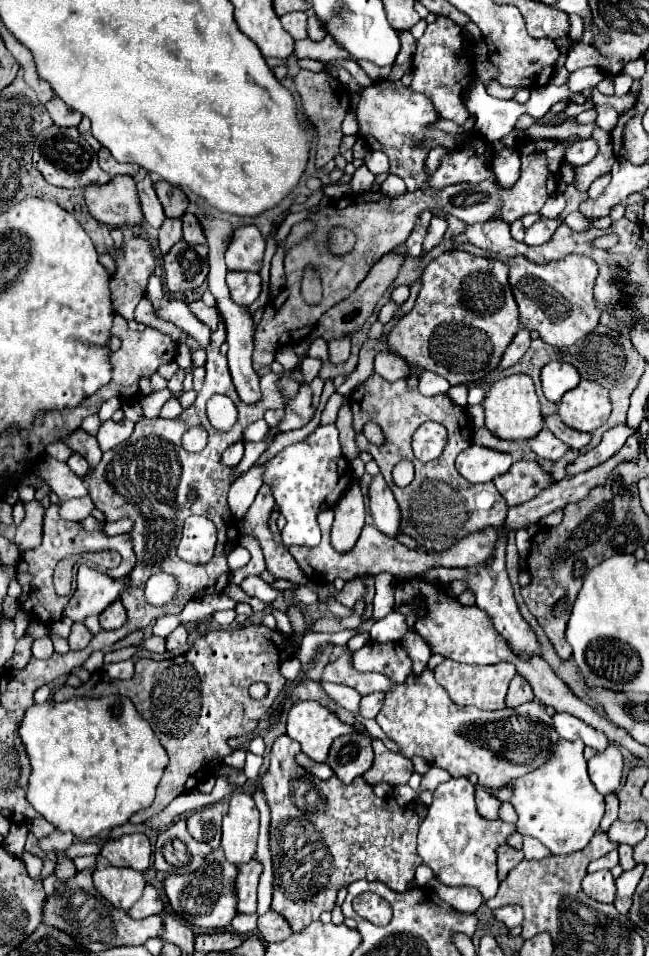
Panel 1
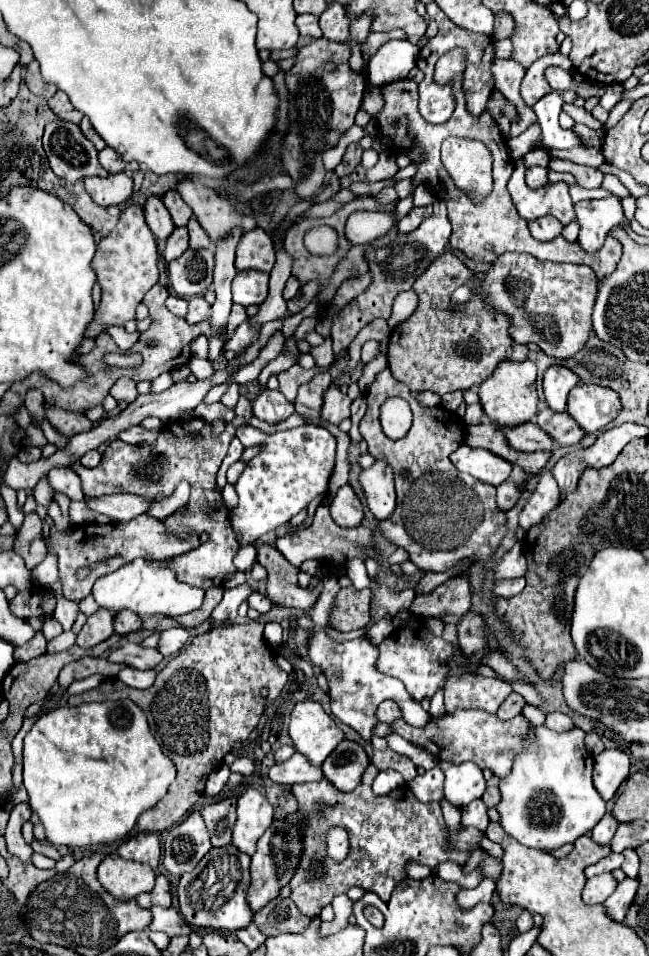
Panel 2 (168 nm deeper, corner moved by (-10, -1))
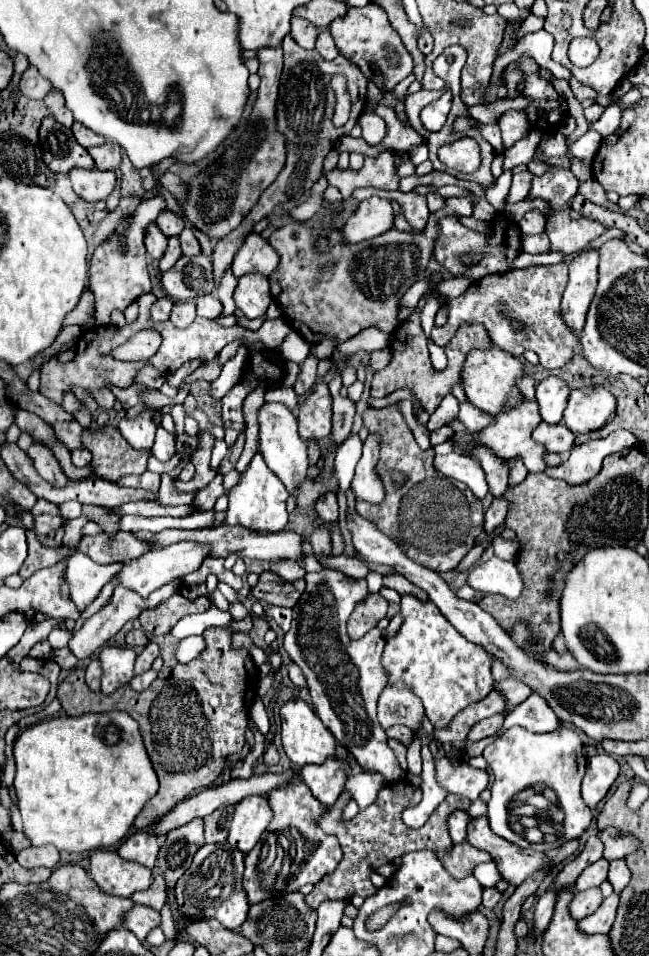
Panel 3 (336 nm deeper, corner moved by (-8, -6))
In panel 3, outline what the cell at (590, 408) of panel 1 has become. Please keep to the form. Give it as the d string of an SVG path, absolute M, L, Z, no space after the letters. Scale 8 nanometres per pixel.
M577 388L571 390L563 422L573 434L599 430L615 416L615 396L607 388Z

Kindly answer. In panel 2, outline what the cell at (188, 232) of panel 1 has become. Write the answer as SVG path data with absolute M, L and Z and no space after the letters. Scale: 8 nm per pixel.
M195 217L187 223L187 229L189 229L189 247L191 249L203 249L203 247L209 247L209 235L201 229L199 221L195 221Z

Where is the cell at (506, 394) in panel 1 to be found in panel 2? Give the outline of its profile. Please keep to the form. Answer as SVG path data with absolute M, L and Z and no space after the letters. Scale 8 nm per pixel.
M503 361L495 369L493 377L485 379L479 387L481 405L487 417L499 427L517 427L531 421L537 415L537 403L539 403L535 377L537 377L537 367L533 361L523 361L523 363Z

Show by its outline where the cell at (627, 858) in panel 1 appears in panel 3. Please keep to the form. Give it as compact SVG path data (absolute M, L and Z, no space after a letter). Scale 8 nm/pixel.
M611 860L609 862L609 874L607 874L607 880L611 882L613 886L613 892L621 892L625 888L625 884L629 882L631 878L631 872L627 870L627 864L623 860Z

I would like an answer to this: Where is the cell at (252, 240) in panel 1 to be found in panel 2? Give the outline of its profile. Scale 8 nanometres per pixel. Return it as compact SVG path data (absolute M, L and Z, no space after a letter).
M261 227L243 233L237 247L237 259L235 259L237 271L259 269L271 273L273 265L275 265L275 251L273 251L271 235Z

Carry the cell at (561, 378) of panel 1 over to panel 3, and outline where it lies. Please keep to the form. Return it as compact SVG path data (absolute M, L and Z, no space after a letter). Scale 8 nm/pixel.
M549 376L537 386L535 398L539 404L541 420L547 424L557 424L557 422L561 422L561 414L565 410L567 398L569 398L569 386L561 378Z

